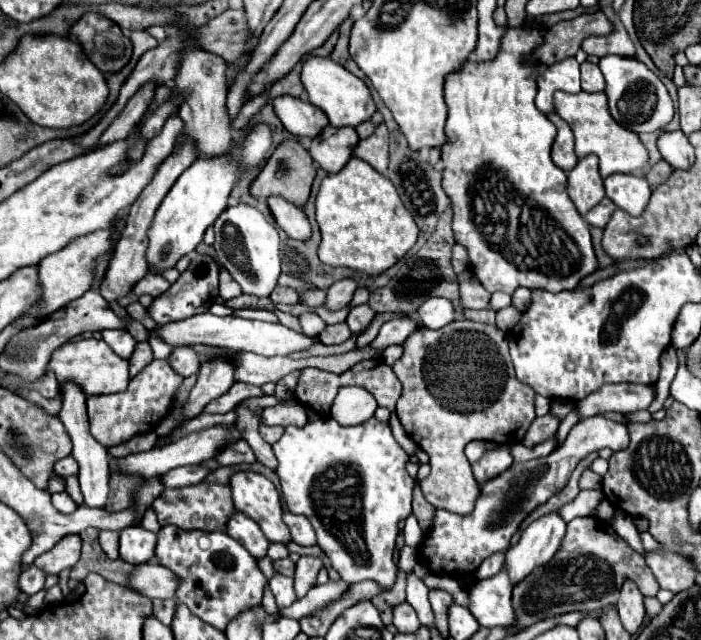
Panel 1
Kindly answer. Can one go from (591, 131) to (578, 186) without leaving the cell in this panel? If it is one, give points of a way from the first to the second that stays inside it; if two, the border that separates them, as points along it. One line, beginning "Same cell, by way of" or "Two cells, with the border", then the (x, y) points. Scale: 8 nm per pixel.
Two cells, with the border (578, 159), (582, 159), (583, 157), (592, 154), (594, 156), (597, 156), (599, 173), (601, 174), (601, 177), (604, 180)

